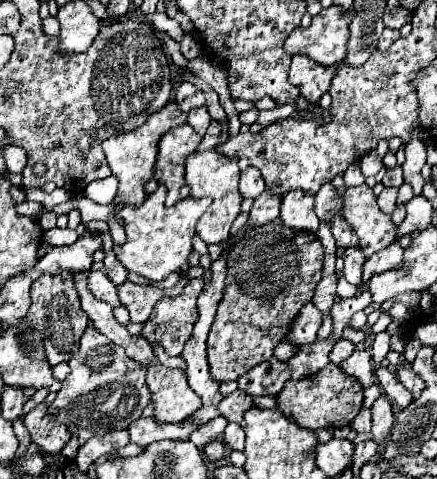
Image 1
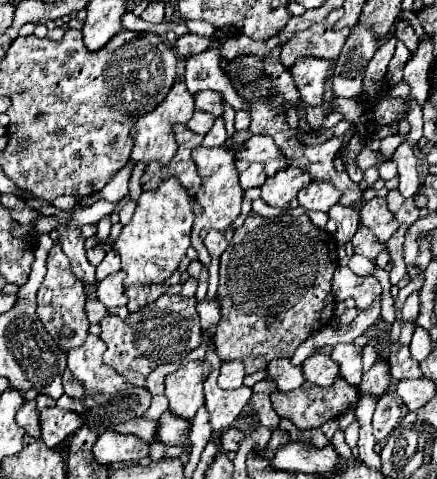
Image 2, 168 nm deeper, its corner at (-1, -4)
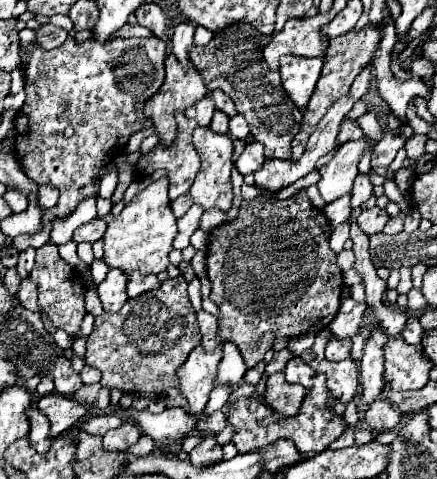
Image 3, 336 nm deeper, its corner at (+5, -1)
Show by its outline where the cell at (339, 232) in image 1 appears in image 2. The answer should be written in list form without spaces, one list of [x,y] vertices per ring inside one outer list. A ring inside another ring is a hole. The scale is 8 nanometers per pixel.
[[[358,228],[356,236],[352,238],[352,246],[356,254],[362,254],[372,262],[378,258],[380,252],[386,250],[384,244],[378,244],[378,240],[374,240],[374,234],[368,228]]]

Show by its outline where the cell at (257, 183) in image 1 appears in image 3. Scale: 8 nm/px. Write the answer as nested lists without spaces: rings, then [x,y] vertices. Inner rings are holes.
[[[256,141],[248,143],[246,145],[246,151],[240,155],[240,159],[236,161],[236,167],[242,175],[252,175],[256,173],[258,169],[262,169],[262,163],[264,163],[264,147]]]

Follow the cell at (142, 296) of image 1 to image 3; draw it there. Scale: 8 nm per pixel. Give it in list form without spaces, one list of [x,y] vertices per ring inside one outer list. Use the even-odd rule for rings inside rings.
[[[132,273],[128,277],[128,285],[126,285],[126,293],[128,297],[136,297],[144,291],[152,291],[160,285],[158,275],[142,275],[142,273]]]

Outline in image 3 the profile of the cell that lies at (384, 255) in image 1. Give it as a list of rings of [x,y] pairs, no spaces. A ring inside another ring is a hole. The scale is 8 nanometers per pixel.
[[[358,303],[348,315],[338,315],[338,319],[334,319],[334,321],[330,323],[332,333],[334,333],[336,337],[340,337],[340,339],[352,337],[354,333],[358,333],[364,311],[366,311],[366,305],[364,305],[364,303]]]

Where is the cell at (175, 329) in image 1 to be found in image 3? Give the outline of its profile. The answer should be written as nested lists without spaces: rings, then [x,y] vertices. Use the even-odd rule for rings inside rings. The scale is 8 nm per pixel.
[[[178,275],[176,279],[166,279],[162,281],[160,289],[146,291],[136,299],[128,299],[118,313],[106,311],[94,319],[94,329],[86,339],[84,363],[90,367],[96,367],[102,373],[102,379],[100,379],[102,387],[120,389],[124,393],[156,391],[158,395],[162,395],[170,387],[178,387],[176,369],[186,361],[188,353],[200,343],[196,313],[188,299],[186,287],[188,283],[182,275]]]

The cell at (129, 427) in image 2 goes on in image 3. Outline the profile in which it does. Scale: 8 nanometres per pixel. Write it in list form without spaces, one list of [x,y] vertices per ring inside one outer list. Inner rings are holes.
[[[108,413],[108,415],[98,415],[98,417],[84,421],[80,425],[80,429],[90,433],[90,435],[104,435],[108,429],[114,429],[114,427],[120,427],[120,425],[124,425],[124,419],[114,415],[114,413]]]

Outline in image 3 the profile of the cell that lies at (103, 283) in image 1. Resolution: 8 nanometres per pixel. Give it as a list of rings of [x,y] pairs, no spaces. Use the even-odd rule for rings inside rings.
[[[110,269],[106,279],[96,287],[98,297],[106,311],[118,311],[126,303],[126,281],[128,275],[120,269]]]

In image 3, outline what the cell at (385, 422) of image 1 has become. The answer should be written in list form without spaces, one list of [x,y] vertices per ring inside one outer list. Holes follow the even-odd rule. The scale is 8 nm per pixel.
[[[376,399],[364,413],[364,423],[376,433],[392,431],[400,423],[400,411],[390,401]]]

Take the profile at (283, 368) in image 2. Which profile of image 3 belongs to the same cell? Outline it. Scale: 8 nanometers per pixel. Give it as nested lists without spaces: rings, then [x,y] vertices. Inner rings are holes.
[[[294,357],[292,361],[286,363],[284,375],[286,375],[288,383],[300,383],[300,385],[304,385],[304,389],[306,389],[306,401],[304,401],[304,405],[302,405],[296,417],[284,417],[279,413],[275,413],[265,403],[254,397],[240,398],[228,411],[228,423],[232,423],[234,429],[236,429],[234,445],[236,445],[236,449],[240,453],[256,451],[256,449],[260,449],[266,443],[272,443],[276,439],[292,439],[296,443],[296,449],[300,453],[314,455],[314,453],[324,451],[344,431],[346,425],[344,425],[342,417],[336,415],[332,409],[326,407],[328,389],[324,385],[324,375],[322,373],[310,369],[300,357]]]

